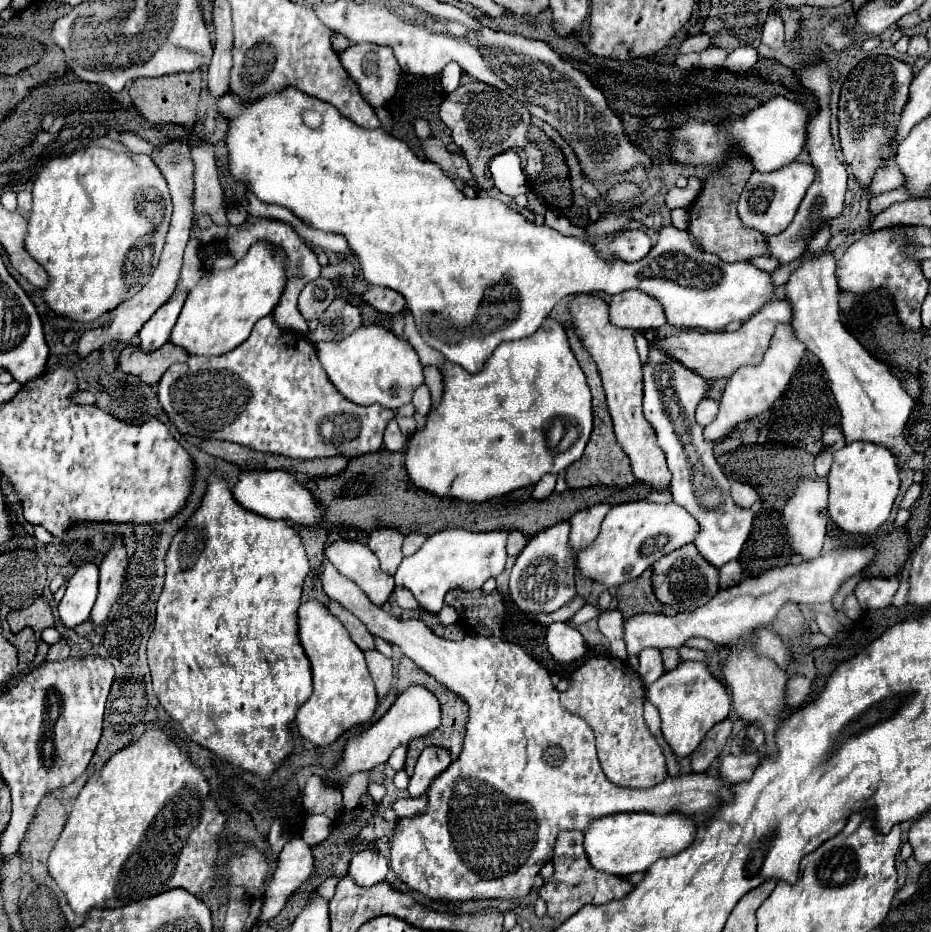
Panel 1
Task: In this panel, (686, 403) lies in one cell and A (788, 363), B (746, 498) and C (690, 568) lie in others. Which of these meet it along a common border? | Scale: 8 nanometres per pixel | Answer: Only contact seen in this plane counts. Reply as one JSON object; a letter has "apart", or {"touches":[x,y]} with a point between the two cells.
{"A":{"touches":[704,438]},"B":{"touches":[734,500]},"C":{"touches":[703,557]}}

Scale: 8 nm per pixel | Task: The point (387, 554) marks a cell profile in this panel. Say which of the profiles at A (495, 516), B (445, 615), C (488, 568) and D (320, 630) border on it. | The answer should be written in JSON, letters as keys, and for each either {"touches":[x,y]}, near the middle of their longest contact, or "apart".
{"A":{"touches":[389,528]},"B":"apart","C":{"touches":[398,565]},"D":"apart"}

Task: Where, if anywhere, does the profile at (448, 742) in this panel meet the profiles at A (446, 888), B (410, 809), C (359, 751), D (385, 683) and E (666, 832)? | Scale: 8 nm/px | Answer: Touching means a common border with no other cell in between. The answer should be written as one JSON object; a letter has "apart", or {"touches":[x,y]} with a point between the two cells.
{"A":{"touches":[466,722]},"B":"apart","C":{"touches":[440,711]},"D":"apart","E":"apart"}

